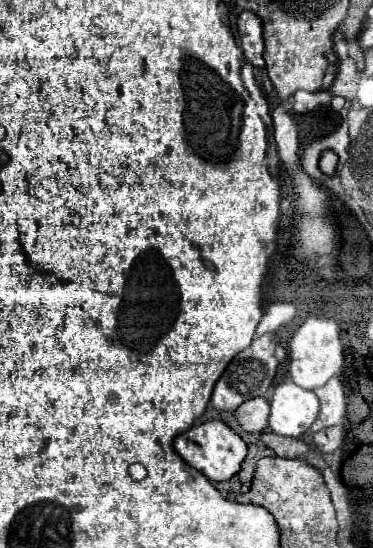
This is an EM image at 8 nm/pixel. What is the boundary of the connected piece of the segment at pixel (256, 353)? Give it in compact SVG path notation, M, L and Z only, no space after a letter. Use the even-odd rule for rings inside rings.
M264 334L252 340L252 344L242 350L240 354L234 356L234 360L228 364L228 368L224 370L224 374L220 376L220 380L214 386L212 392L212 406L216 410L226 410L232 412L236 410L242 402L256 398L256 396L264 396L276 376L276 368L278 368L278 360L274 358L274 348L276 348L276 338L274 334Z

